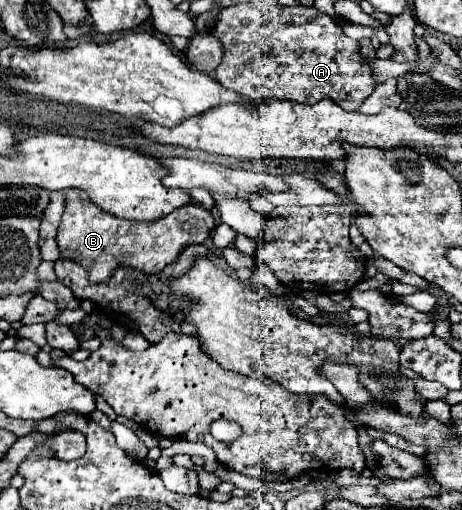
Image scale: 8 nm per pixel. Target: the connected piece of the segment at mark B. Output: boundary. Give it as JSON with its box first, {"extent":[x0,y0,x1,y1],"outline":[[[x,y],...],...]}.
{"extent":[57,190,215,282],"outline":[[[67,190],[57,244],[61,254],[87,268],[91,282],[103,282],[113,276],[117,266],[129,266],[145,274],[159,274],[165,266],[177,260],[187,244],[203,244],[209,238],[211,228],[215,228],[211,212],[197,204],[177,208],[157,222],[135,222],[103,212],[81,190]]]}

